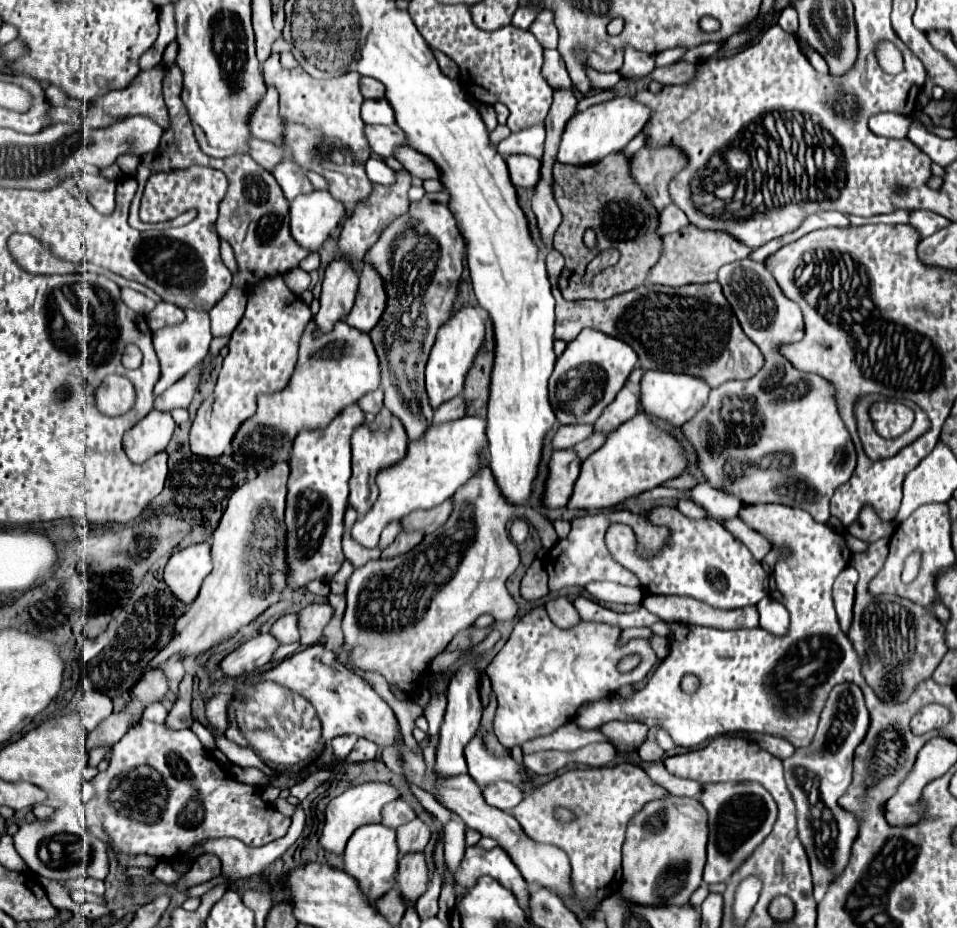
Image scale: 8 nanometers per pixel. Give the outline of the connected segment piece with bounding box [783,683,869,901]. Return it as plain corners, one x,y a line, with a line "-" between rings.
853,683
835,685
821,711
815,743
807,749
797,749
793,757
783,761
785,781
797,807
797,827
801,843
809,855
815,899
821,901
827,887
845,871
851,845
857,833
849,833
849,813
837,805
837,799
845,795
853,779
853,753
863,741
869,727
869,711
865,707
863,693

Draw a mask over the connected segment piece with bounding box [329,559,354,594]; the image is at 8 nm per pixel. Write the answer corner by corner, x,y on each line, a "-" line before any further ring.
345,559
340,570
335,574
333,579
330,581
331,593
333,594
343,594
346,590
347,581
353,573
352,564

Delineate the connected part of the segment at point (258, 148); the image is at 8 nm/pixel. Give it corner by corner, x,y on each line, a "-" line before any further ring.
251,139
251,157
263,165
263,169
267,171
273,171
277,163
283,161
285,157
285,149
279,147
279,145
273,145
273,143
267,143
267,141
261,141
261,139

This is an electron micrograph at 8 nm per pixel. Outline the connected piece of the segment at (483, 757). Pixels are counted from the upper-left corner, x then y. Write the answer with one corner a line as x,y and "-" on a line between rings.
477,729
475,737
465,747
465,759
469,775
481,789
497,781
509,781
525,793
525,785
531,783
527,767
511,757
511,751
499,743
493,729

